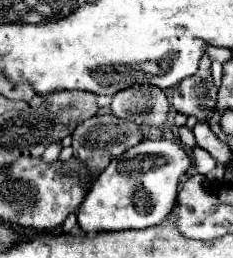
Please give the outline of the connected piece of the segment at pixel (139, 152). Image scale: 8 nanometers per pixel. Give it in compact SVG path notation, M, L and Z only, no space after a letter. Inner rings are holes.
M157 139L141 141L127 149L125 157L113 159L95 179L77 209L77 223L85 235L93 237L105 231L135 231L159 225L175 207L179 181L191 167L191 157L179 143Z

